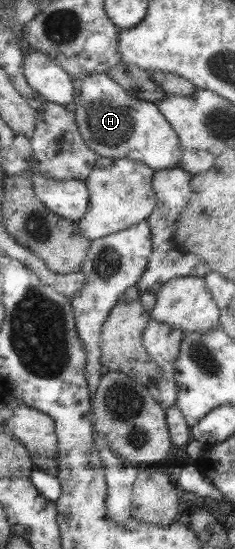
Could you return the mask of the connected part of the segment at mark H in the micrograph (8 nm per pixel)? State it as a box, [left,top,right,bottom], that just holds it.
[74,72,182,172]

